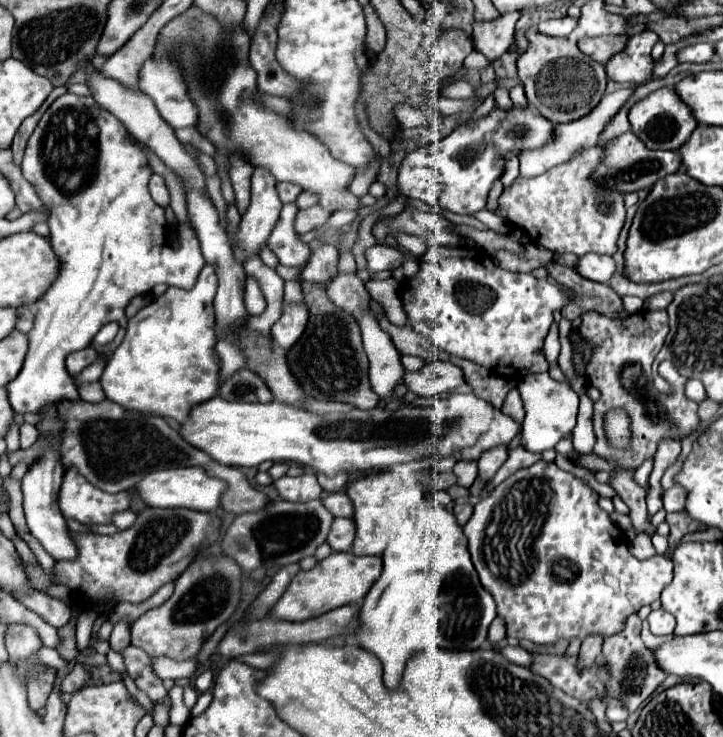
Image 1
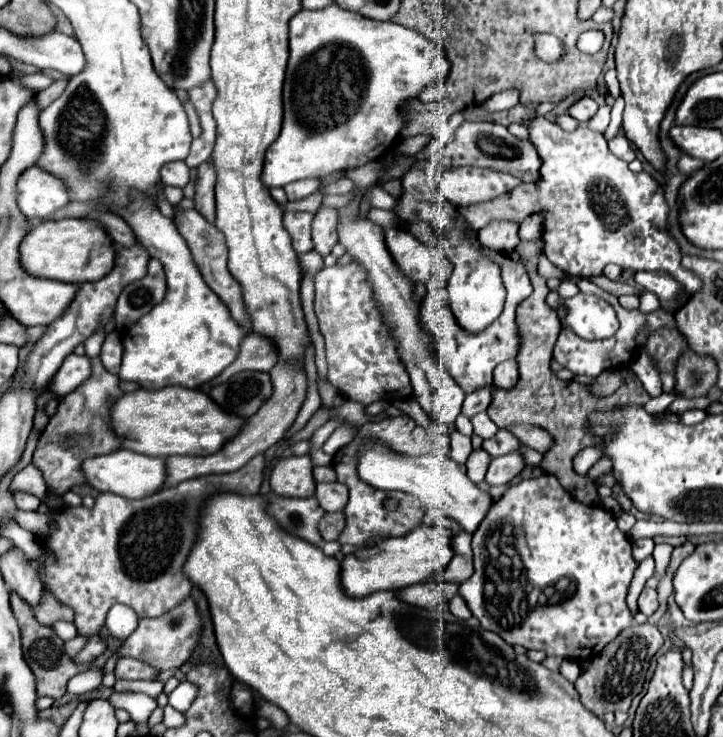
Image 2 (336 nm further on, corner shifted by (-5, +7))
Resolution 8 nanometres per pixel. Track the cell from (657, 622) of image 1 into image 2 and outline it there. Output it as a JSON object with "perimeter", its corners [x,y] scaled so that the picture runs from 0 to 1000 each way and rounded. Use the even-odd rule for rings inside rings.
{"perimeter":[[[891,798],[888,801],[888,806],[885,806],[885,811],[882,811],[882,825],[885,825],[885,830],[891,830],[893,836],[902,836],[905,830],[907,830],[907,825],[910,825],[910,806],[907,806],[907,801],[905,798]]]}

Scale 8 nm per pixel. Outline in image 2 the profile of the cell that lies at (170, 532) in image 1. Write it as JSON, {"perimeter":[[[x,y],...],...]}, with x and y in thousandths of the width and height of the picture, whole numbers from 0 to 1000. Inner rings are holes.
{"perimeter":[[[357,616],[326,640],[257,651],[194,678],[141,668],[127,692],[108,687],[77,697],[77,716],[66,714],[64,695],[22,695],[22,708],[64,735],[61,768],[53,771],[61,798],[102,828],[108,863],[119,863],[119,877],[102,898],[119,901],[144,887],[148,872],[138,855],[158,820],[180,822],[191,839],[216,839],[263,809],[266,792],[252,779],[252,768],[271,733],[271,700],[279,681],[299,668],[357,670],[365,635],[365,616]]]}

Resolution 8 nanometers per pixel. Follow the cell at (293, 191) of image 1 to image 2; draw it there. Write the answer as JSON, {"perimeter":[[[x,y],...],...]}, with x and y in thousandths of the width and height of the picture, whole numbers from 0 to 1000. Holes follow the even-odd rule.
{"perimeter":[[[412,244],[412,247],[401,247],[393,252],[398,271],[418,271],[429,263],[434,263],[437,258],[443,258],[443,244]]]}

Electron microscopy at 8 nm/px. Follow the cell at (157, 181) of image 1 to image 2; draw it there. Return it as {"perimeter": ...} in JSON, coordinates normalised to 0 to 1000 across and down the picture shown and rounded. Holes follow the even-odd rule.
{"perimeter":[[[252,217],[249,220],[232,220],[221,231],[221,242],[224,242],[224,250],[230,250],[230,252],[254,255],[260,250],[260,244],[263,244],[263,228]]]}

